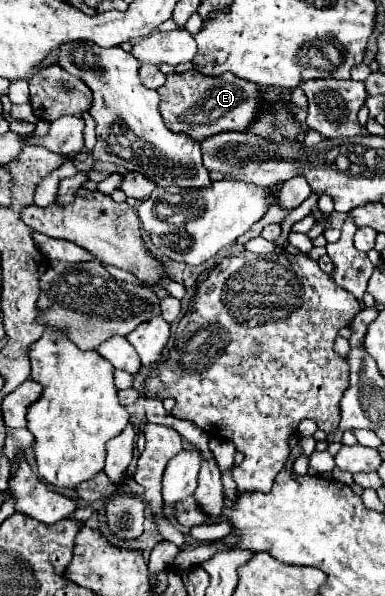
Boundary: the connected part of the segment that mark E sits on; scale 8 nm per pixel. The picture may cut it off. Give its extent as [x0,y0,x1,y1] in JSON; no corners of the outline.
[158,71,260,141]

